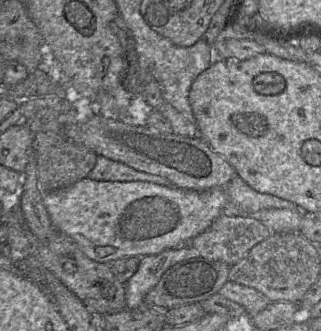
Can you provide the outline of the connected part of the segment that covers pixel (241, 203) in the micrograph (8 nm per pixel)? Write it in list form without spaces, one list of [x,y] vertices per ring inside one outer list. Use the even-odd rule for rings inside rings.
[[[238,175],[226,185],[225,191],[228,203],[223,210],[224,215],[249,217],[265,209],[299,210],[290,201],[253,190]]]

